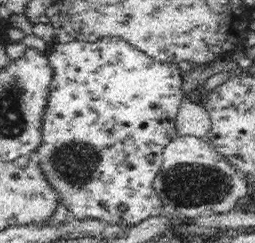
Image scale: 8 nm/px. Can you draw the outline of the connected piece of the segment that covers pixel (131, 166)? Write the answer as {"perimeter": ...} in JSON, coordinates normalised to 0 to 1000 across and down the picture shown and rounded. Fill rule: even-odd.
{"perimeter":[[[408,144],[357,173],[286,165],[224,181],[196,214],[196,247],[200,263],[208,263],[216,309],[208,309],[208,333],[200,333],[192,432],[184,432],[184,465],[176,469],[176,490],[169,490],[169,588],[149,609],[161,646],[153,679],[196,724],[200,753],[239,790],[247,844],[306,897],[365,889],[424,914],[490,905],[545,918],[596,885],[624,885],[639,844],[608,802],[596,753],[635,671],[643,601],[694,560],[675,531],[675,514],[702,449],[702,428],[722,407],[710,370],[718,317],[710,276],[690,267],[686,255],[608,243],[604,230],[588,230],[576,214],[498,173],[494,160],[447,144]]]}

